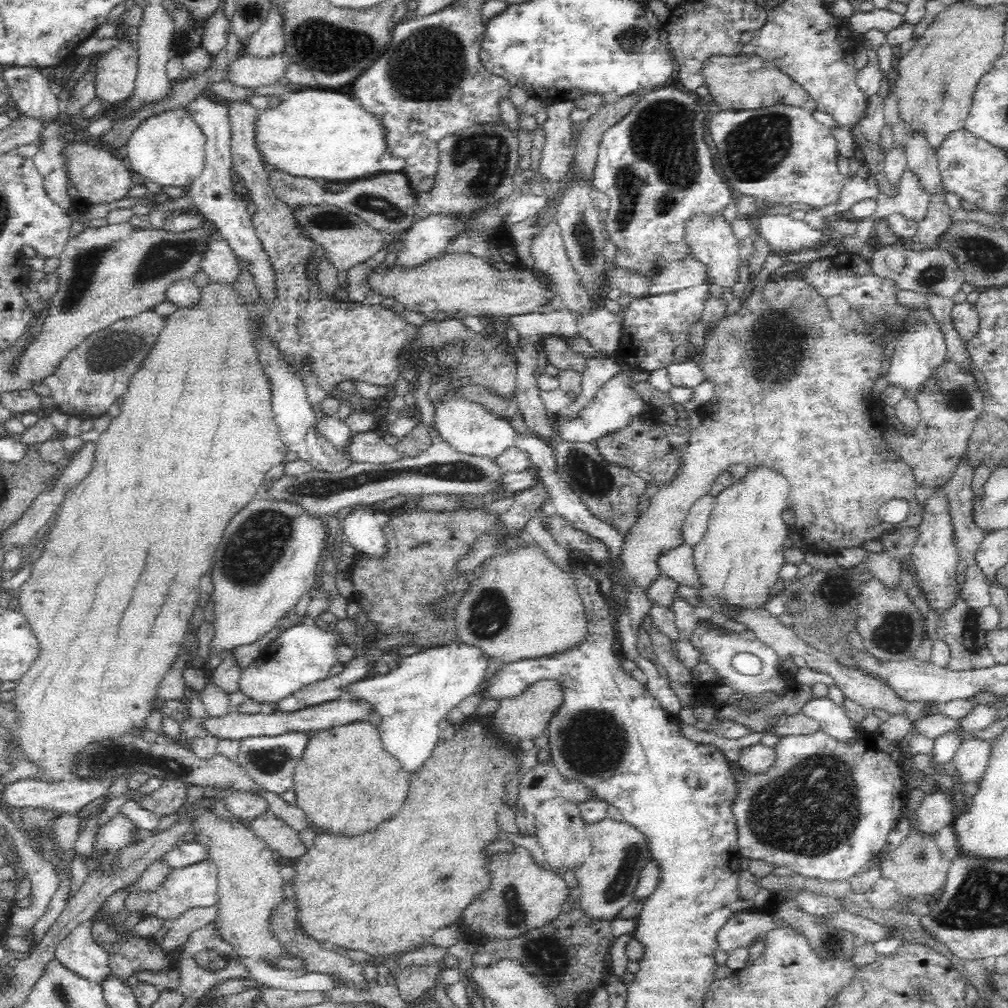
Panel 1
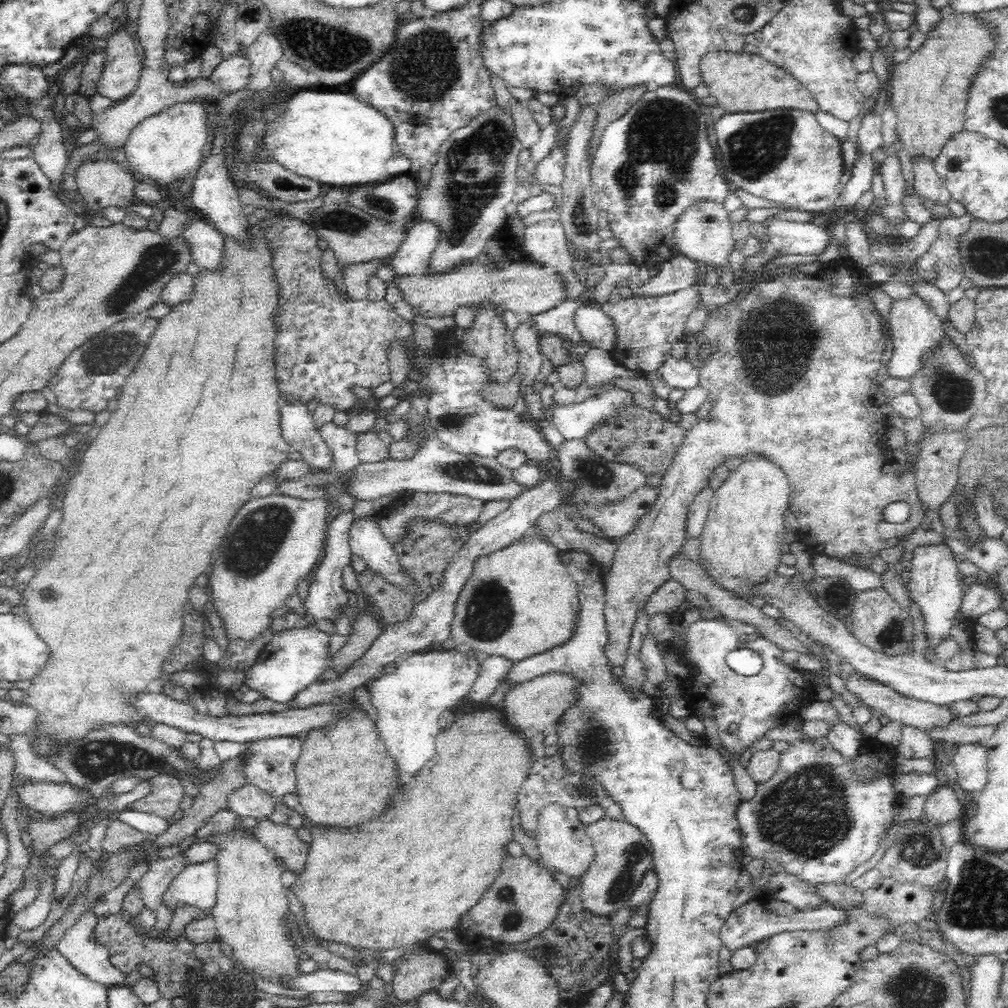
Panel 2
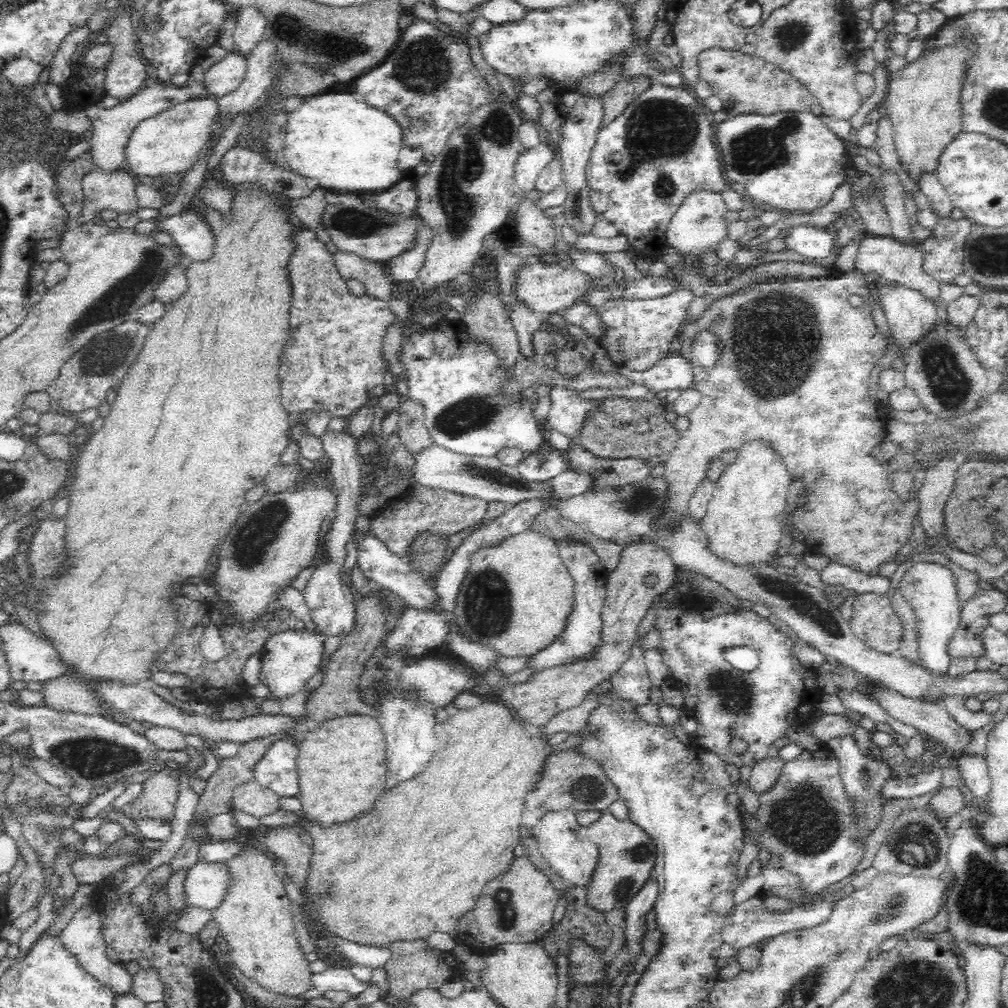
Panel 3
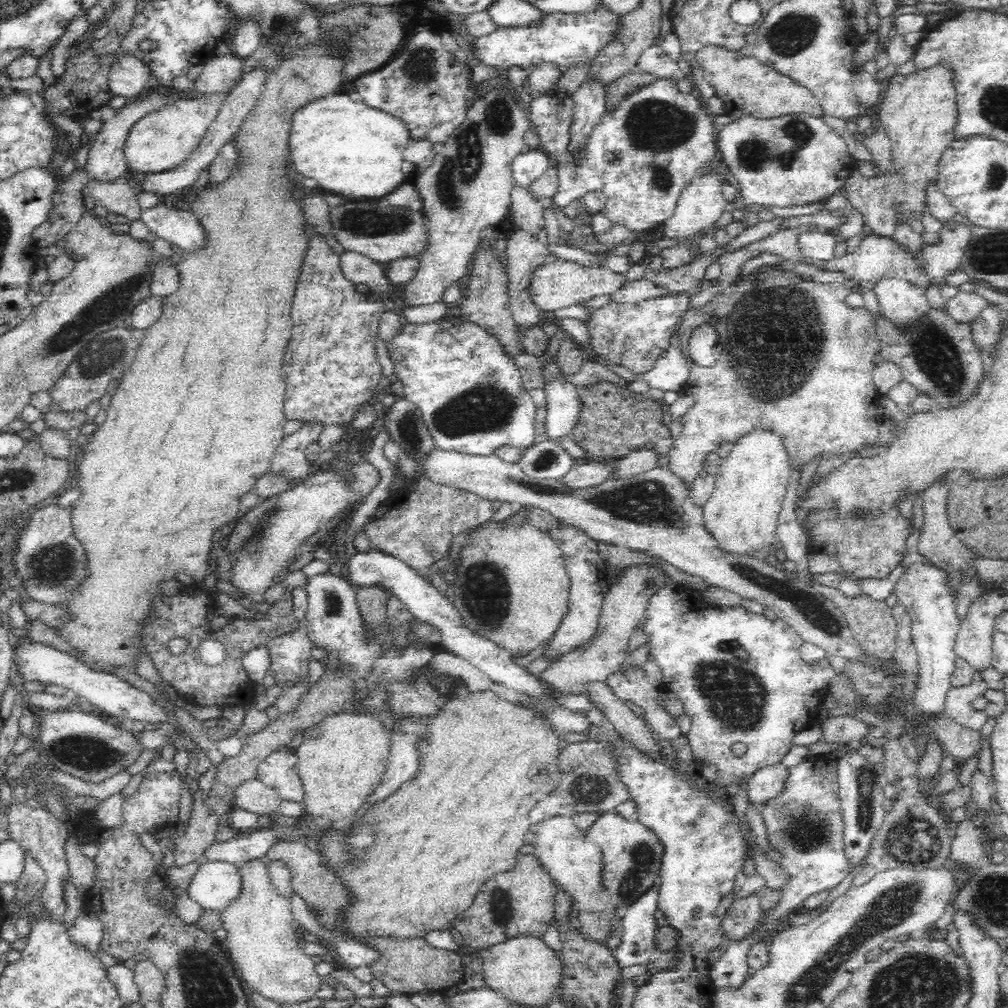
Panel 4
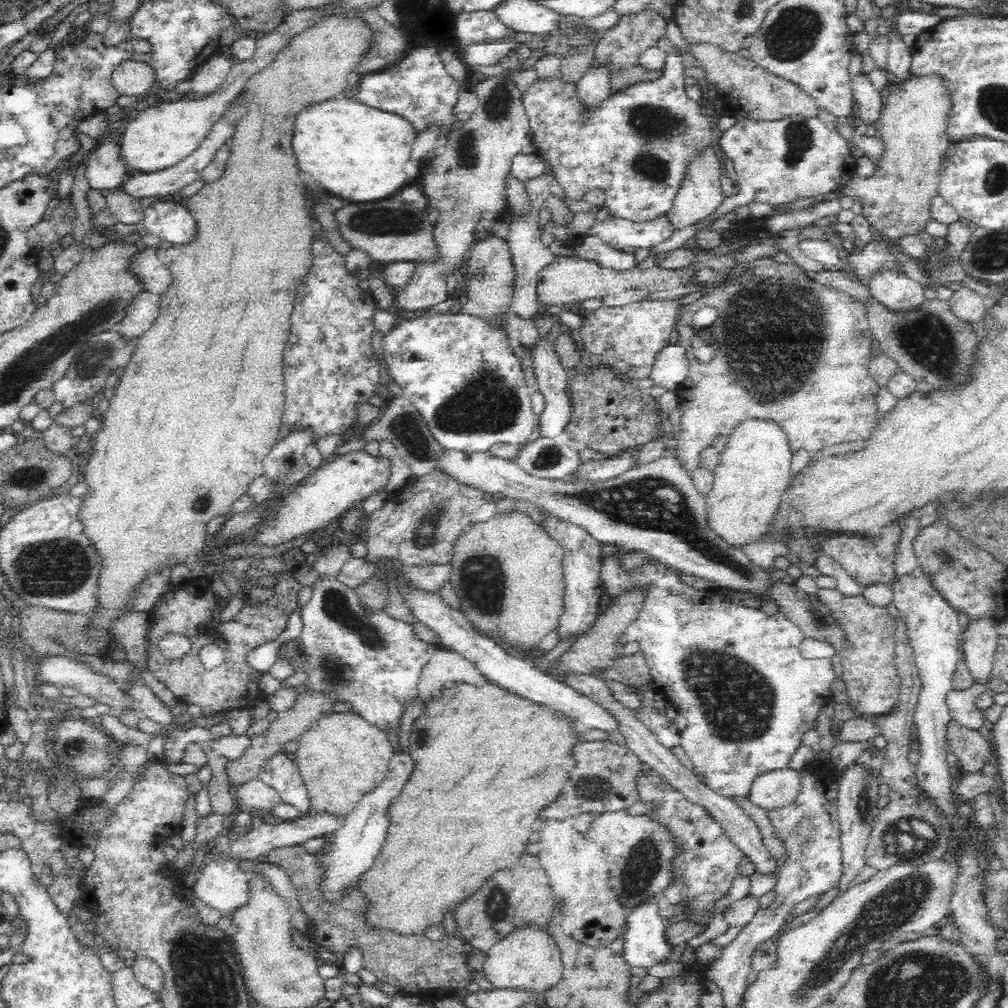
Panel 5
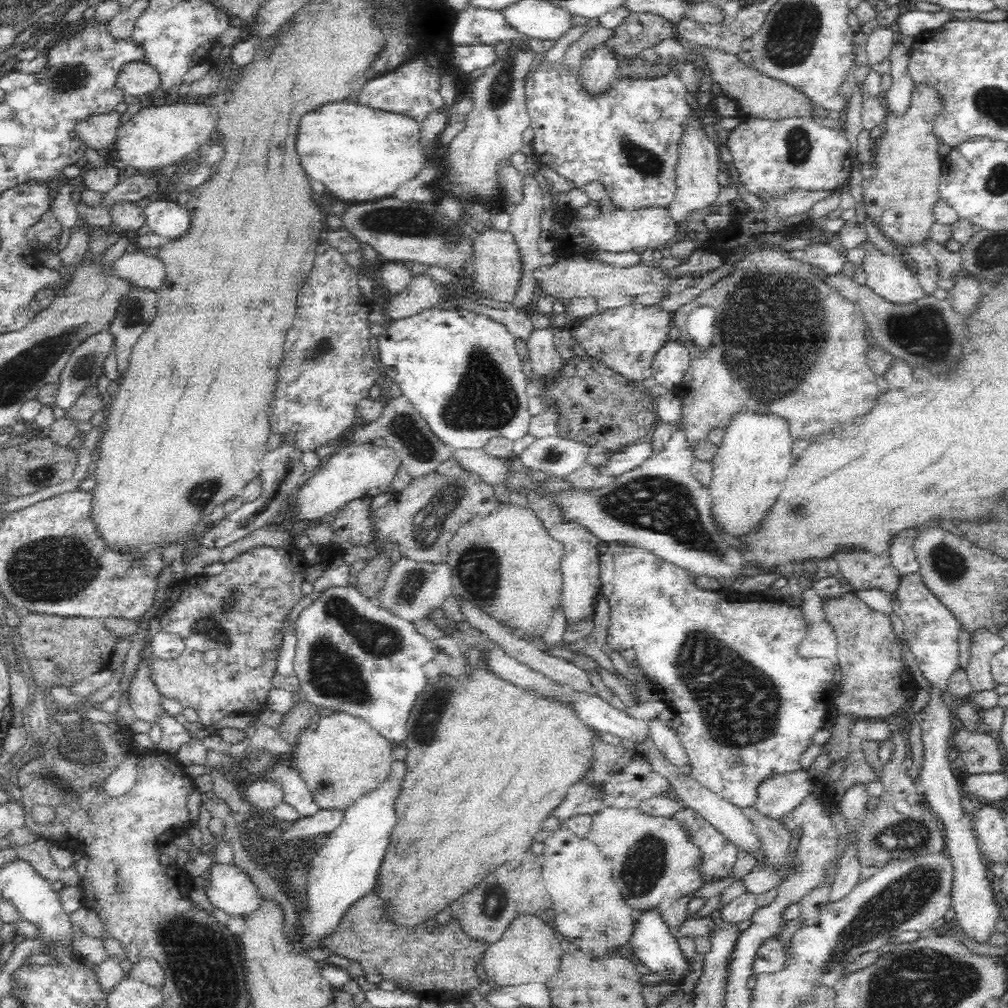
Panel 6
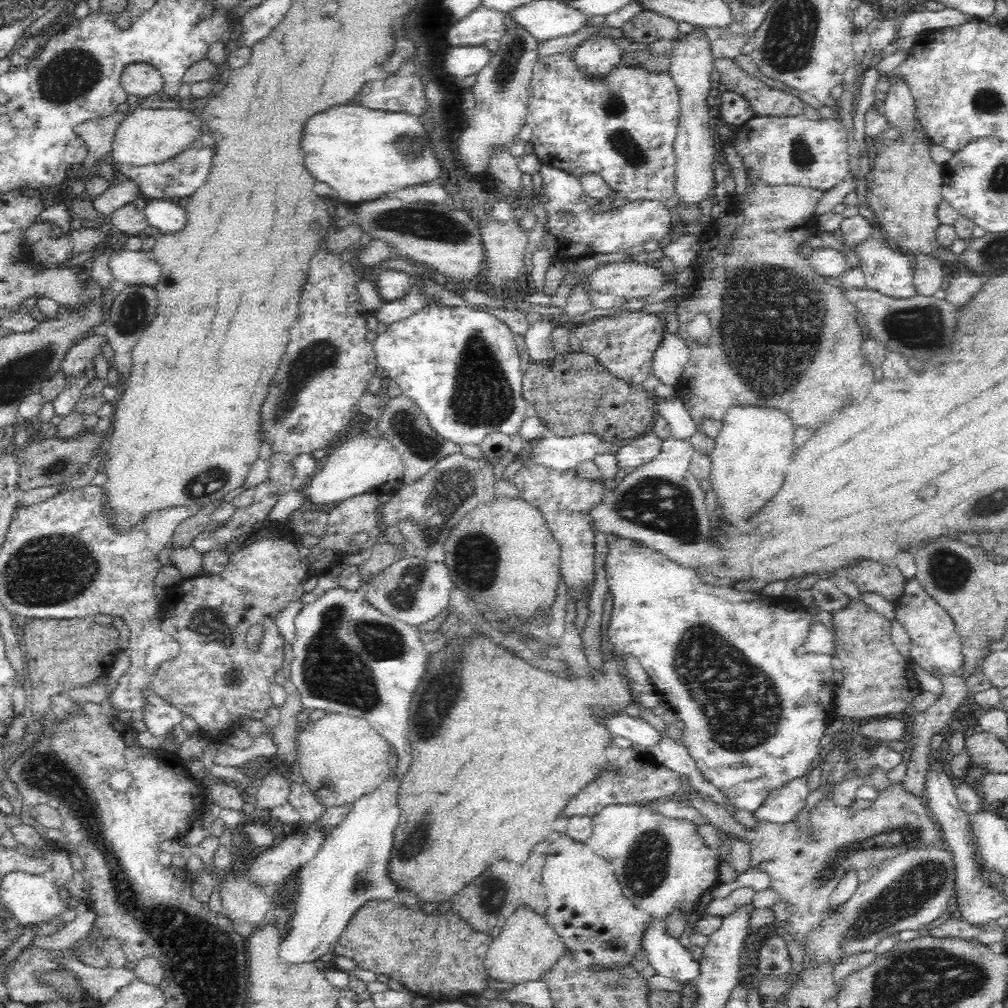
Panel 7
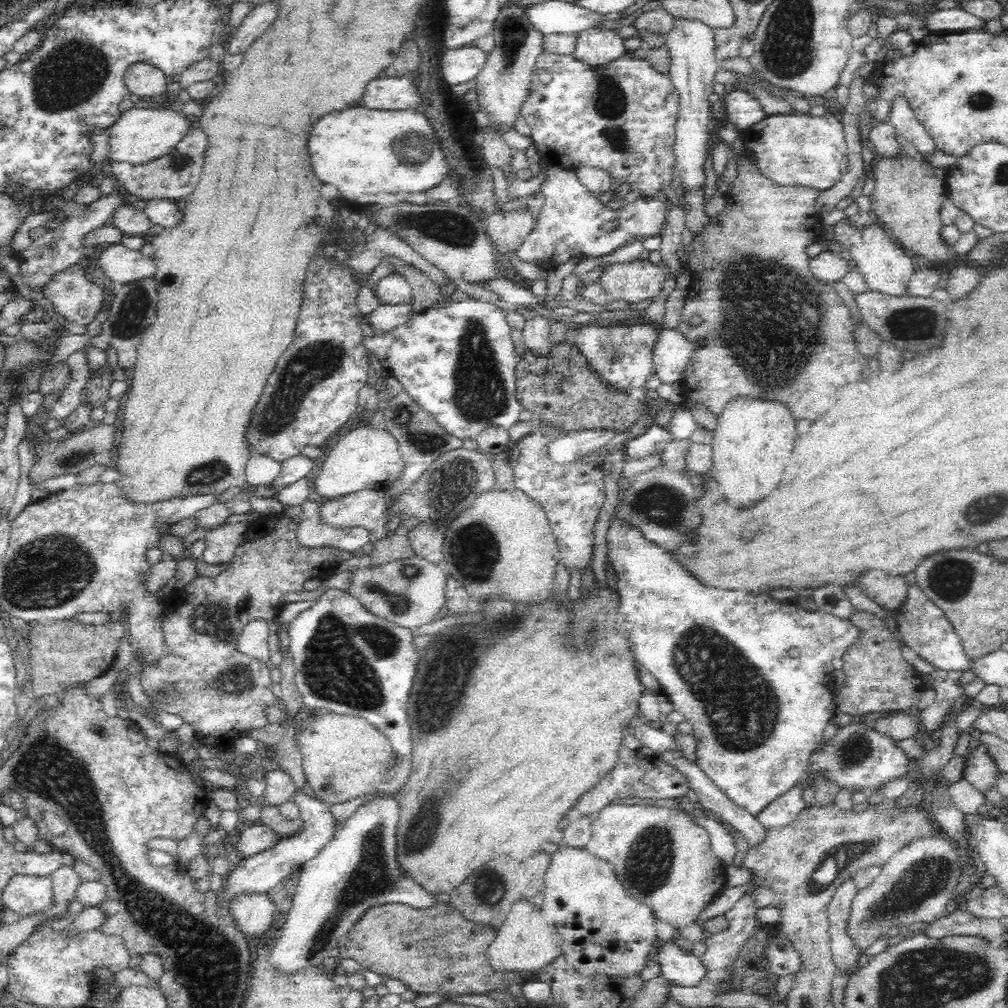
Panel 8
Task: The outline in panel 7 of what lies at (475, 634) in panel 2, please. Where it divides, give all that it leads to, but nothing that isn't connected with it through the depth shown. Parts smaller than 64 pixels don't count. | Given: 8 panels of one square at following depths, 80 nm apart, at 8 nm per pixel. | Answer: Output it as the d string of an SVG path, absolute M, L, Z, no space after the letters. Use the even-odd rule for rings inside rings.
M494 496L491 503L480 501L469 510L450 530L444 543L445 565L453 585L460 587L475 603L492 610L506 612L506 617L518 617L523 621L532 618L536 610L550 608L556 600L555 590L561 577L559 569L561 548L547 527L540 509L524 500L522 496Z

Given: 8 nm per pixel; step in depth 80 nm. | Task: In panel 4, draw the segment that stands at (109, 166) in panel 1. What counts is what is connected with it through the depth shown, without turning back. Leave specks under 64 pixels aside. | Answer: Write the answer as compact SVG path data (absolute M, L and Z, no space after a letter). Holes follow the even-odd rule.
M132 176L114 182L90 180L82 190L83 200L86 200L88 208L92 208L94 202L98 202L109 212L126 218L126 222L134 222L140 219L142 209L131 182Z

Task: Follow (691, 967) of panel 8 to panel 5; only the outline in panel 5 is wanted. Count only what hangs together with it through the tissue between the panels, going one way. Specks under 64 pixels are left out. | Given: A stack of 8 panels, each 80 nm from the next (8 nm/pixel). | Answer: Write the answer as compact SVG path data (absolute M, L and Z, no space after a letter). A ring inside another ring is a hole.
M656 898L632 909L626 918L623 957L632 966L654 968L666 964L674 956L674 948L666 941L664 918L658 914Z

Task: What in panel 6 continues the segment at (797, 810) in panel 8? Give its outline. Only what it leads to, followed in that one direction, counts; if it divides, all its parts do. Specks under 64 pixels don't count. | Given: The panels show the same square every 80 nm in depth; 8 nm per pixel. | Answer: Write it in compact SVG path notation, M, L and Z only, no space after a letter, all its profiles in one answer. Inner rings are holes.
M804 768L798 772L776 776L760 784L754 808L768 818L780 821L782 816L786 816L788 812L798 808L800 802L804 802L813 786L814 783Z

